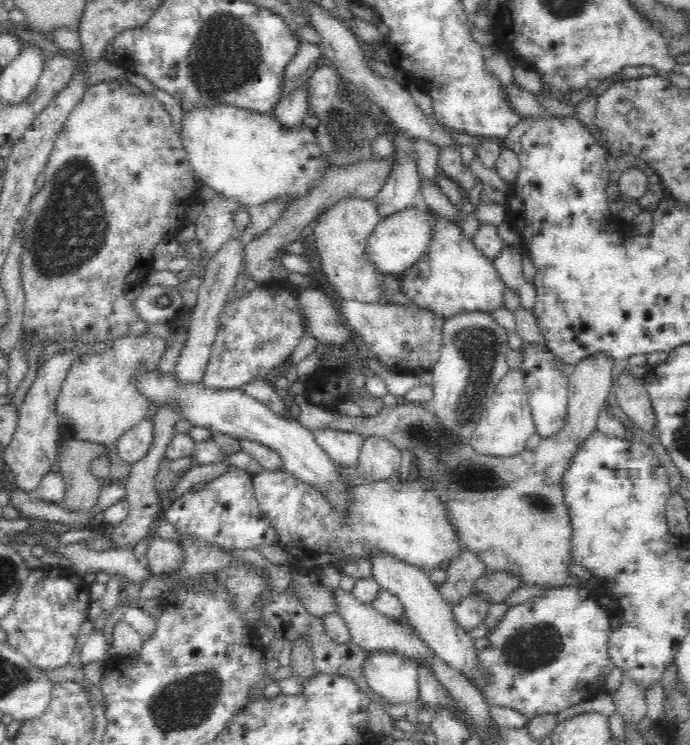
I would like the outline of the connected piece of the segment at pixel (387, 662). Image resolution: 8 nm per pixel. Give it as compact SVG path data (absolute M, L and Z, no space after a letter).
M372 651L363 666L369 690L380 701L410 705L420 699L416 663L388 651Z

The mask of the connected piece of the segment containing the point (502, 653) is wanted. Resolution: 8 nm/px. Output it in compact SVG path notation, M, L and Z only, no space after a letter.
M562 586L552 587L546 589L540 596L526 601L524 604L511 606L508 611L502 616L502 619L494 628L491 633L487 633L487 637L490 638L490 642L483 650L478 650L477 657L479 666L485 670L491 676L490 688L484 693L483 698L489 706L504 706L512 708L520 712L523 716L526 716L528 720L535 718L536 716L550 713L556 715L560 711L570 708L572 705L576 705L583 701L590 701L598 696L598 694L605 691L606 676L610 674L610 671L615 667L614 663L610 660L608 654L608 634L610 634L610 614L608 609L600 607L600 604L596 601L597 597L592 596L584 587L575 586Z

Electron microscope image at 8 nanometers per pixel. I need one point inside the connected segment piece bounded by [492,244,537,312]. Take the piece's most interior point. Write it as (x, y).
(508, 264)

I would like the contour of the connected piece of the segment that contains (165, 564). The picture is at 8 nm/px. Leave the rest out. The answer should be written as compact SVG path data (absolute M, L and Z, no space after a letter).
M152 536L144 561L153 575L174 572L182 564L182 549L172 539Z

